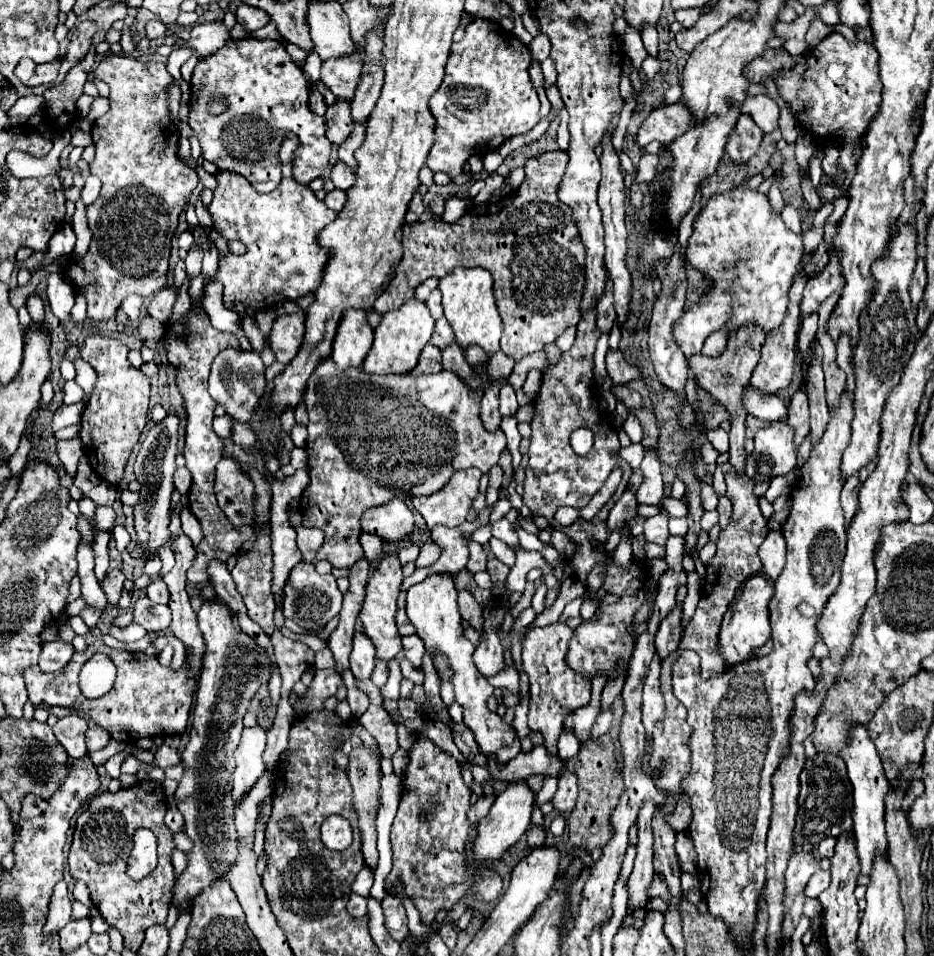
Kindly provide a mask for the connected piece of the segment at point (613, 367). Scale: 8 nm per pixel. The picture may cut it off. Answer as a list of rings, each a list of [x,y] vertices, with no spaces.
[[[608,349],[608,353],[606,353],[606,371],[608,371],[608,377],[612,379],[614,385],[640,379],[639,369],[628,365],[622,359],[622,355],[614,349]]]

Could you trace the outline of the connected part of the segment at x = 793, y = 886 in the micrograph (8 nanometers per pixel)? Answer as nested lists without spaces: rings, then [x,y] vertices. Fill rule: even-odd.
[[[794,853],[790,857],[788,863],[788,871],[786,871],[786,895],[796,895],[800,891],[804,891],[808,879],[820,871],[820,861],[814,857],[814,853]]]

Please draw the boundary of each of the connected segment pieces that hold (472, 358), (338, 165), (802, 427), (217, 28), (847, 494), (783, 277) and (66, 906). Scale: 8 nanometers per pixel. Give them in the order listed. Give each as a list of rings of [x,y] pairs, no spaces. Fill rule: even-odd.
[[[466,347],[464,355],[466,355],[466,361],[469,364],[482,364],[488,358],[484,351],[480,351],[480,347]]]
[[[338,159],[338,161],[332,165],[330,179],[332,179],[332,183],[336,185],[336,189],[346,191],[346,189],[350,189],[352,183],[354,183],[354,171],[352,171],[344,161]]]
[[[798,389],[792,395],[790,411],[788,411],[788,425],[794,429],[794,445],[800,447],[802,441],[810,433],[810,413],[808,413],[808,397],[804,389]]]
[[[212,21],[212,23],[202,23],[202,25],[194,25],[190,31],[190,41],[186,43],[188,47],[192,47],[200,57],[212,55],[216,53],[228,39],[228,31],[224,29],[222,21]]]
[[[852,475],[842,489],[842,509],[844,509],[844,519],[846,519],[846,529],[850,527],[856,509],[858,509],[858,489],[860,489],[860,481],[858,475]]]
[[[732,189],[714,195],[696,215],[686,259],[714,281],[702,301],[692,311],[686,311],[676,327],[676,343],[690,357],[700,353],[706,337],[728,319],[732,321],[730,331],[746,323],[756,323],[770,331],[782,323],[788,307],[788,289],[802,259],[802,235],[792,233],[780,215],[772,213],[768,195],[752,189]]]
[[[60,881],[54,885],[54,893],[50,899],[50,911],[48,911],[46,925],[44,925],[44,935],[58,933],[70,921],[70,915],[72,915],[72,909],[70,909],[70,899],[66,891],[66,881]]]

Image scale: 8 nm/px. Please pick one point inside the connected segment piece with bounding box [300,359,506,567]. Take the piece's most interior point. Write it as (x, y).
(366, 446)

